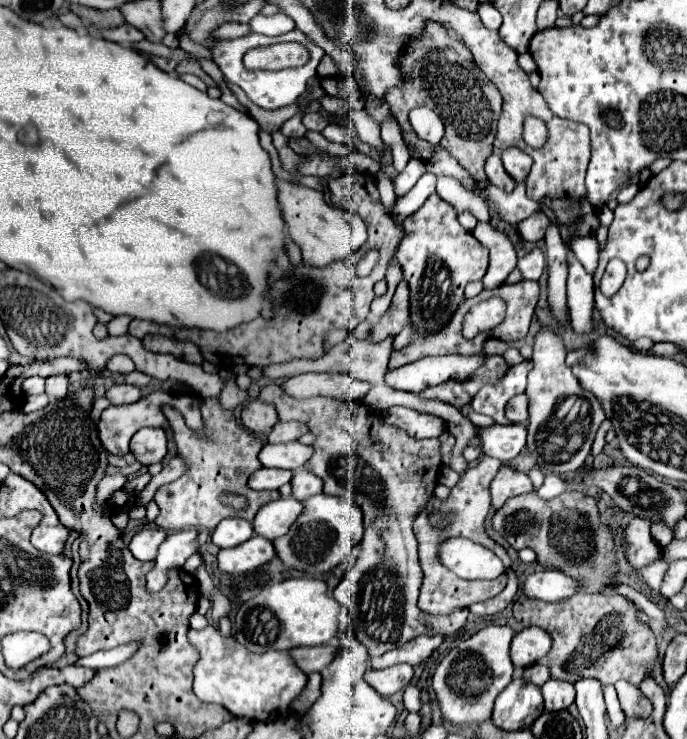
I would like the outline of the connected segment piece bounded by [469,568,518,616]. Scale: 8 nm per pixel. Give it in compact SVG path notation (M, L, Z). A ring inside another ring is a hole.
M512 568L506 570L506 576L508 576L508 584L506 588L500 592L497 596L489 599L488 602L476 603L469 606L469 611L472 614L478 616L492 616L493 614L498 614L502 612L516 596L516 590L518 590L518 576Z

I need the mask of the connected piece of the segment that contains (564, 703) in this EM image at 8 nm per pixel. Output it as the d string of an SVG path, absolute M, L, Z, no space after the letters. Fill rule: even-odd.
M548 680L542 686L544 706L546 710L564 710L570 704L574 704L574 684L564 680Z

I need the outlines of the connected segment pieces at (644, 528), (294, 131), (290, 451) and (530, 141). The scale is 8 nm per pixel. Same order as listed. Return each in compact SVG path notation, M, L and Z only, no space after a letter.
M632 520L626 524L626 556L634 568L642 568L662 558L662 548L650 536L648 520Z
M297 114L287 120L281 127L280 131L287 138L302 138L306 133L306 128L302 123L302 114Z
M284 442L284 444L264 444L260 452L260 462L266 468L284 468L298 470L312 456L312 448L300 442Z
M528 116L526 122L524 122L524 140L532 148L540 148L544 144L544 140L546 140L544 122L534 118L534 116Z

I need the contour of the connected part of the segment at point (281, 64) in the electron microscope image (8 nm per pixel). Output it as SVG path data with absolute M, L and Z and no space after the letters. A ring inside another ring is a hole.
M296 44L296 52L246 52L244 66L250 70L284 70L298 68L310 60L310 52Z

